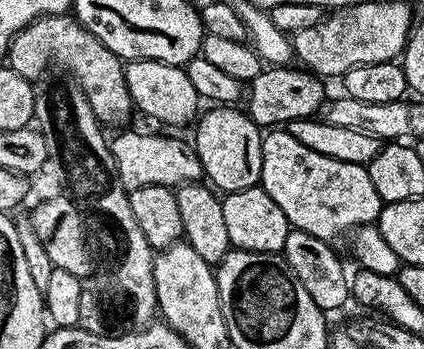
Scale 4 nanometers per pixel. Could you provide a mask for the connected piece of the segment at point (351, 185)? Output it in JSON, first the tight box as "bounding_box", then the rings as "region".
{"bounding_box":[261,130,383,242],"region":[[[269,130],[262,135],[263,146],[263,170],[261,171],[262,188],[271,198],[283,214],[287,214],[290,225],[298,232],[315,234],[315,238],[337,242],[337,239],[346,232],[364,226],[364,224],[376,224],[377,216],[380,214],[383,201],[379,198],[379,190],[371,183],[371,174],[364,164],[352,164],[351,162],[339,162],[339,158],[327,158],[327,154],[319,154],[303,146],[287,130]]]}

